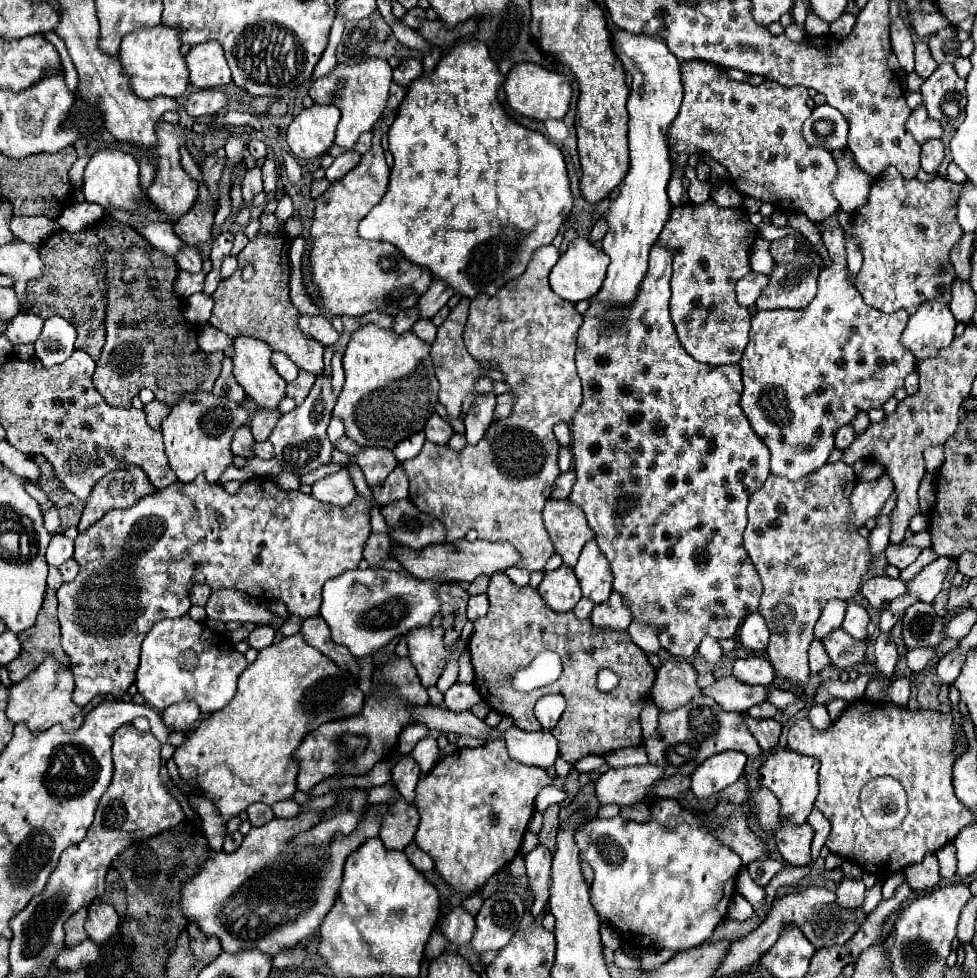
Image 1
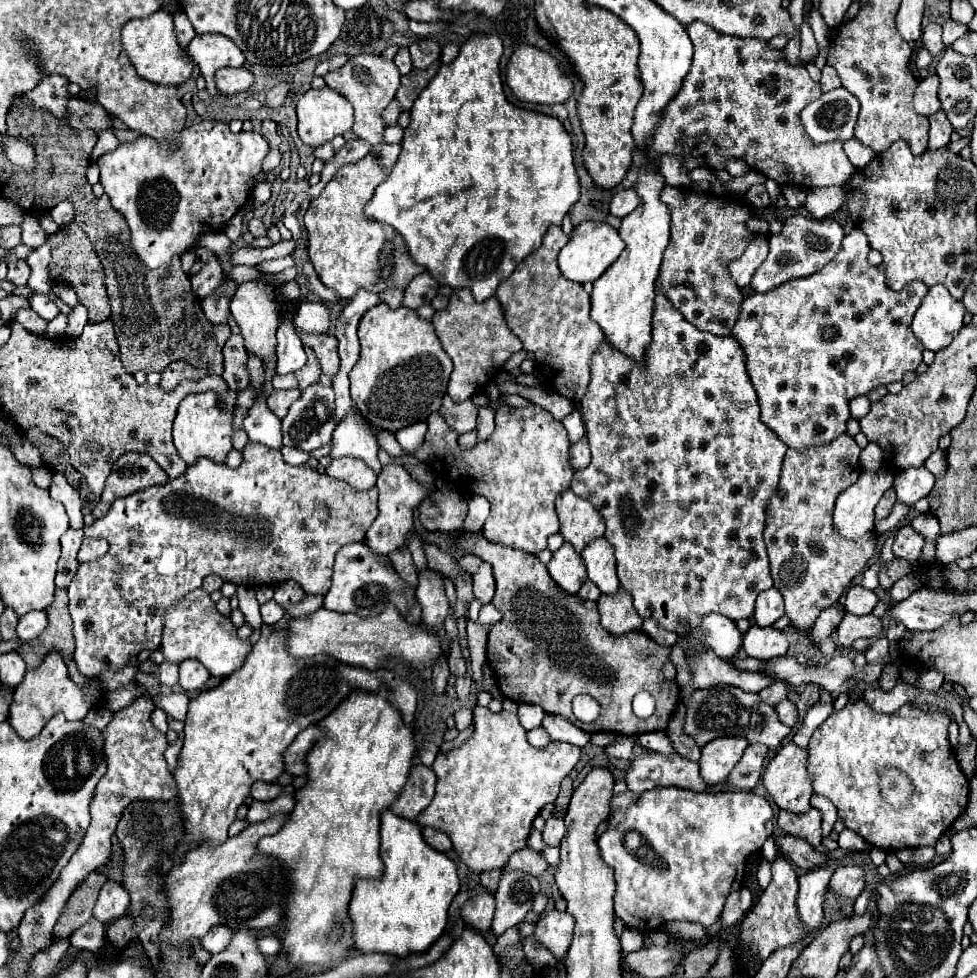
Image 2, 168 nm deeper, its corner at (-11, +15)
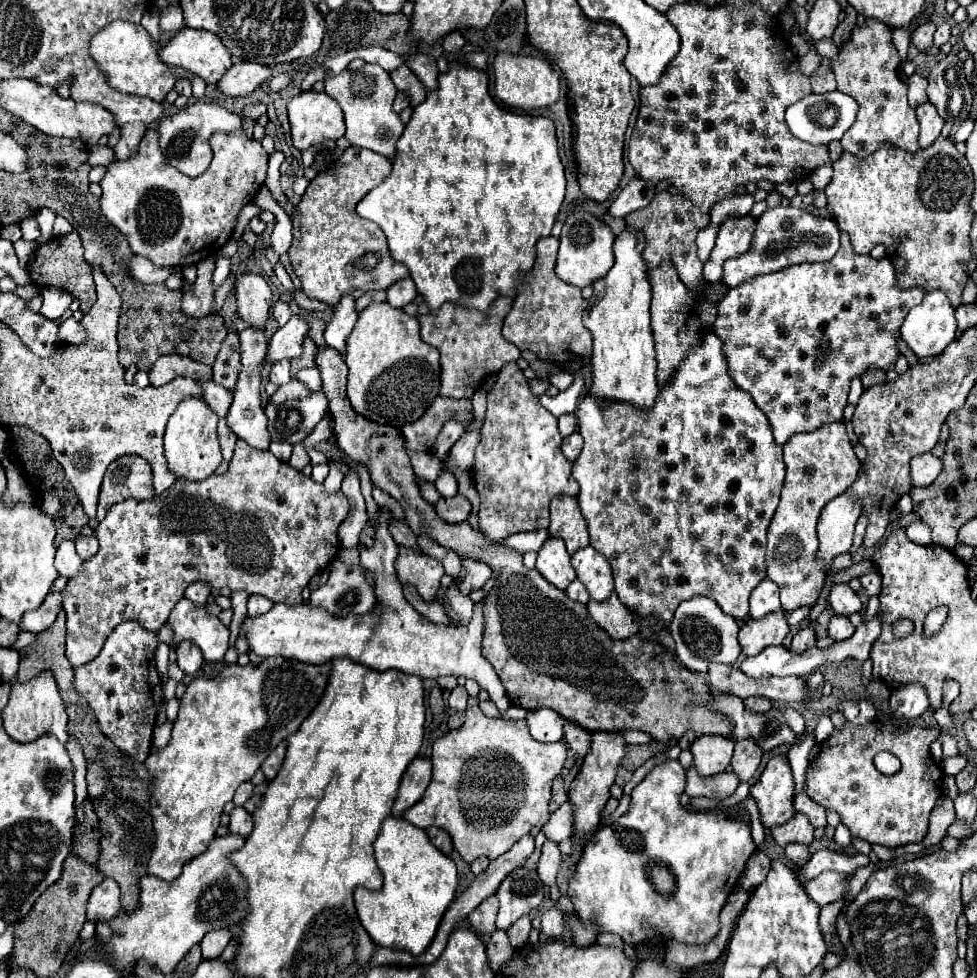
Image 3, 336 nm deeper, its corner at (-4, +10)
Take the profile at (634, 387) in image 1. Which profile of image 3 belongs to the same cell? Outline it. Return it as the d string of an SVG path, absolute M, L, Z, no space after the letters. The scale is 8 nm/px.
M714 332L700 334L700 342L688 350L684 362L680 362L678 370L674 372L674 378L660 388L660 394L652 410L640 410L632 404L608 402L602 398L594 398L592 394L586 394L578 404L576 418L578 418L578 432L584 438L584 448L572 466L572 476L580 484L580 498L578 498L580 510L588 522L590 546L594 546L598 552L602 552L608 558L614 572L616 592L620 600L626 604L626 608L638 618L644 620L654 618L656 622L670 626L674 618L674 610L680 606L680 602L694 598L694 594L702 594L712 598L722 608L724 614L744 620L748 616L750 592L766 578L766 564L764 564L766 530L780 500L780 490L784 482L784 462L782 462L782 446L774 442L770 424L762 414L762 410L754 406L750 394L738 390L738 386L730 382L730 374L726 374L726 358L722 354L722 342L718 340L718 336Z

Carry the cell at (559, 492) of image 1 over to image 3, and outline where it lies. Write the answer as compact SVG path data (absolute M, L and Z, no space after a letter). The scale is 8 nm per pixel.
M578 432L564 438L562 454L564 454L564 458L568 458L568 462L576 462L576 458L580 456L580 450L582 450L582 436Z

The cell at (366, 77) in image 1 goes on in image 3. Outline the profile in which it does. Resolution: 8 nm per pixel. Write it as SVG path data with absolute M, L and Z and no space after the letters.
M366 64L360 70L344 70L338 76L330 76L324 80L324 92L332 96L340 108L344 110L346 120L346 138L352 146L368 148L386 158L394 158L396 142L402 136L400 116L392 110L392 102L396 98L396 88L392 84L390 74L378 64Z

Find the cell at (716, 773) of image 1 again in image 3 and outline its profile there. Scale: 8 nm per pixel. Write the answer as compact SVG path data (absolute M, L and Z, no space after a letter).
M700 736L690 746L694 756L694 768L700 776L714 776L730 766L734 740L724 736Z

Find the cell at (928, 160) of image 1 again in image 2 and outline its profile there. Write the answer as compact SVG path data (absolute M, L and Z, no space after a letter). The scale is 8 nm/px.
M937 111L929 115L931 131L929 131L929 149L941 149L949 145L949 137L953 133L953 127L943 111Z

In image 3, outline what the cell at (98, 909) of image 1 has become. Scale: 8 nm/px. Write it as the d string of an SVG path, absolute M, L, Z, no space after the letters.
M104 878L104 882L92 890L92 896L88 900L88 920L96 924L106 922L114 918L118 912L120 912L120 888L112 878Z

